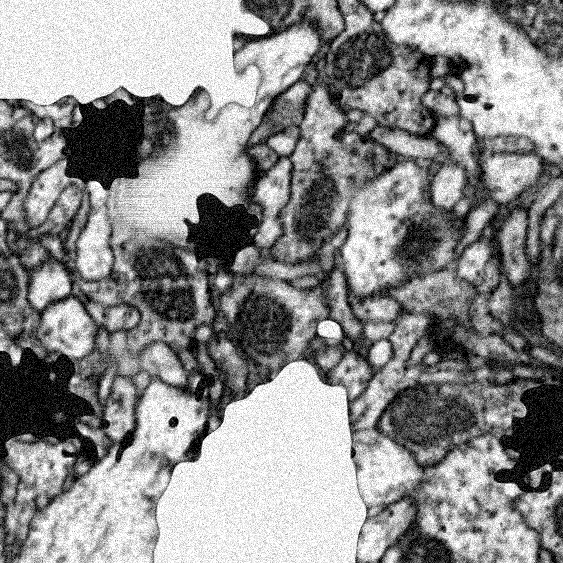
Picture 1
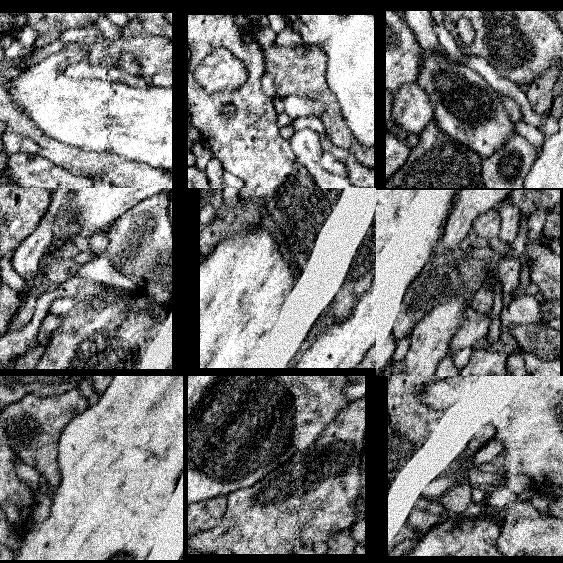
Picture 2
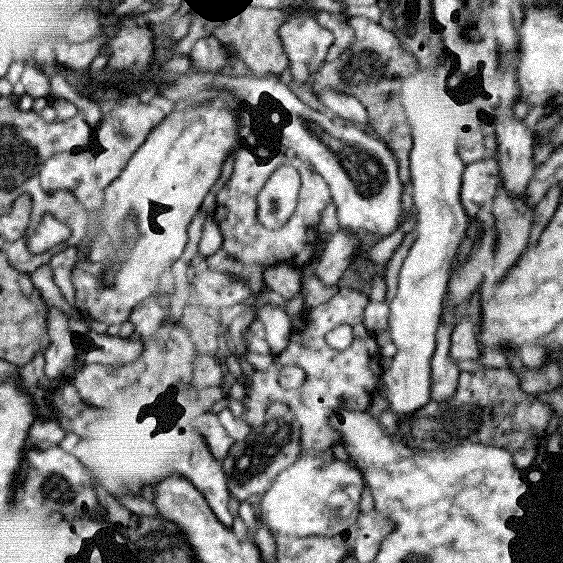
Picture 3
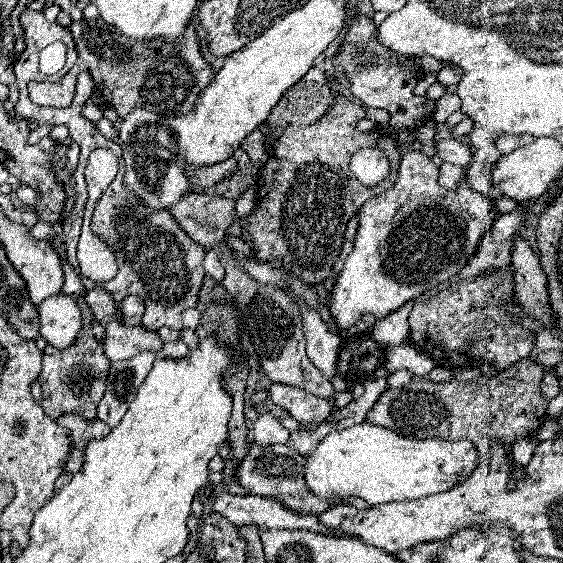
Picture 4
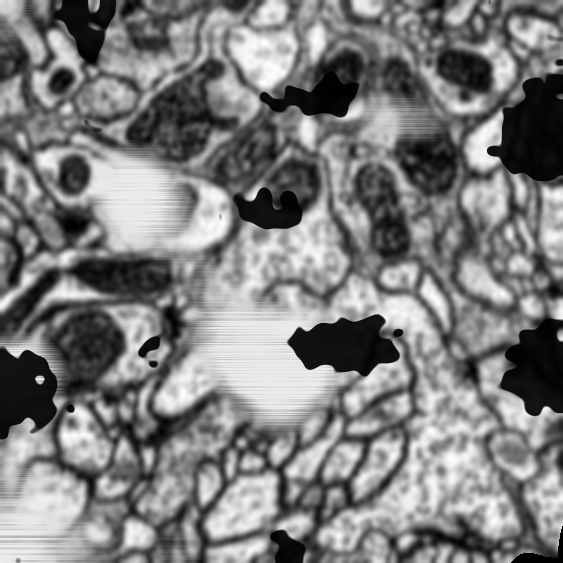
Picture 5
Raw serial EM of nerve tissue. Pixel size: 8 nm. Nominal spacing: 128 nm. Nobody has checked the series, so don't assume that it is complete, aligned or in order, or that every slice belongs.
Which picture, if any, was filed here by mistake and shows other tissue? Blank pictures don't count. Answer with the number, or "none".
5

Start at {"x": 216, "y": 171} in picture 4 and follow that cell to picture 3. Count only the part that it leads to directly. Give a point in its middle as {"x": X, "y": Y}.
{"x": 245, "y": 238}

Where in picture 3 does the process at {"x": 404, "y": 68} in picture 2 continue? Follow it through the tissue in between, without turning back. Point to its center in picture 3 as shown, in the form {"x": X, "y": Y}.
{"x": 61, "y": 355}

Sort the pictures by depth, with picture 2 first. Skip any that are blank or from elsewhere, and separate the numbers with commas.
2, 4, 1, 3

